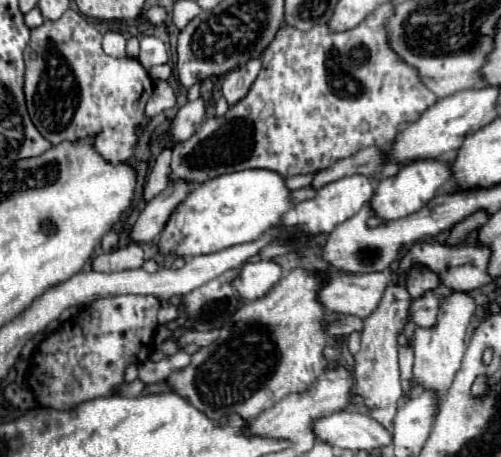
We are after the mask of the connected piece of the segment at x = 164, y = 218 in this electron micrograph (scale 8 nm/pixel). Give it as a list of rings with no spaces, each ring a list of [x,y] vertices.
[[[183,179],[175,181],[169,185],[163,193],[153,197],[145,209],[139,213],[133,229],[131,229],[131,239],[137,243],[149,243],[153,241],[169,221],[171,213],[175,207],[195,189],[195,183],[187,183]]]

